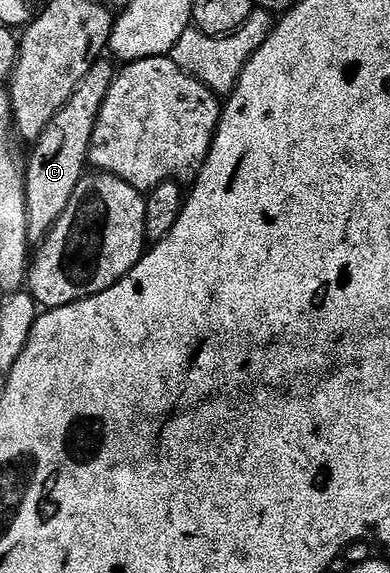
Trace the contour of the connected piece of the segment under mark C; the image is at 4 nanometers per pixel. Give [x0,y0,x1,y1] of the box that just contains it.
[25,58,115,246]

